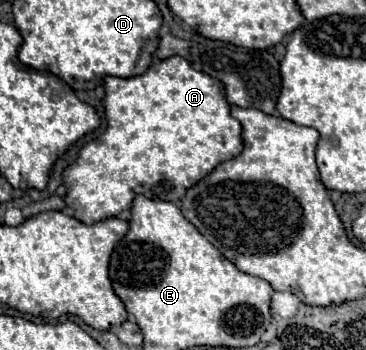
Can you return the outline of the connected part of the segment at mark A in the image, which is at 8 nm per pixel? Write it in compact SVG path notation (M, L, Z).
M180 56L154 62L144 74L134 78L106 76L104 90L106 130L96 142L84 144L78 150L76 160L62 172L66 186L64 202L74 210L74 218L82 224L96 224L104 218L116 216L122 210L128 210L136 194L144 194L152 200L178 202L192 184L202 180L220 162L242 152L242 126L230 116L228 102L222 94L222 84L216 78L196 72Z

